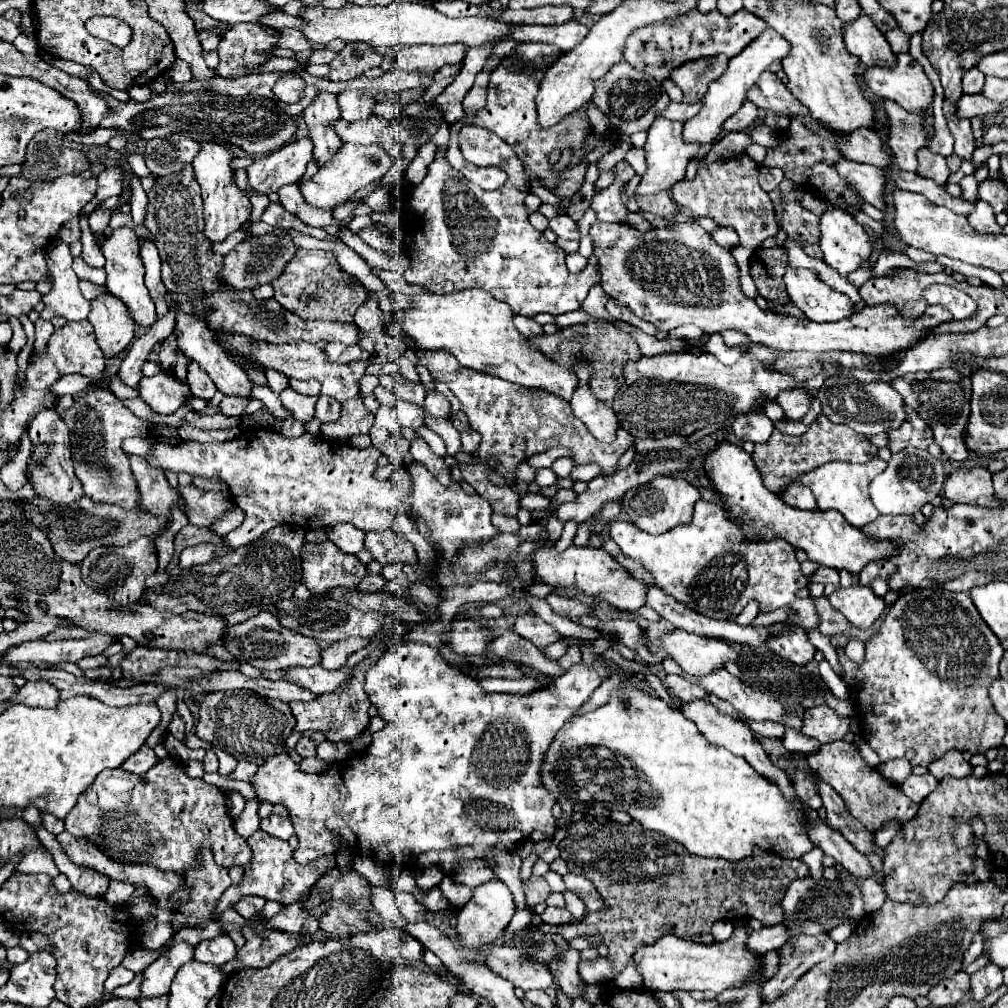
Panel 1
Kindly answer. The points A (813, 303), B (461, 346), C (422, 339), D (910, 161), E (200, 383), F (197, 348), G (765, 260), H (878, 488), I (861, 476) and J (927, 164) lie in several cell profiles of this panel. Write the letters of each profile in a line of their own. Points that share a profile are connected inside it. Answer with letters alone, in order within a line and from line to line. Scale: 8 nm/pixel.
A
B C
D
E
F
G
H
I
J

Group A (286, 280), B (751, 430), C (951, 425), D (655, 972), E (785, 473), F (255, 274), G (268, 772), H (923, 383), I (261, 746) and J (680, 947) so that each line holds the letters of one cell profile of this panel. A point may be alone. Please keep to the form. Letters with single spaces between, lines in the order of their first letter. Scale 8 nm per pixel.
A
B
C H
D J
E
F
G
I

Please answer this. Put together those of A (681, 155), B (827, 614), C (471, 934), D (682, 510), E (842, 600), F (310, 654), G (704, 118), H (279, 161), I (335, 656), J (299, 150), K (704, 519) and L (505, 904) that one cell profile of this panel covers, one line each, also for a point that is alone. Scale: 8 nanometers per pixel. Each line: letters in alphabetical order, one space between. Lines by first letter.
A
B
C L
D
E
F
G
H J
I
K

